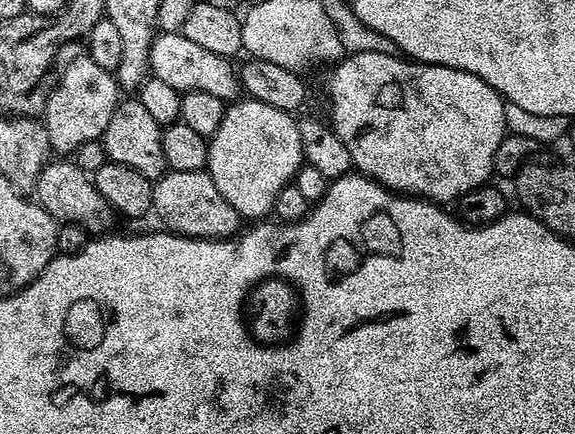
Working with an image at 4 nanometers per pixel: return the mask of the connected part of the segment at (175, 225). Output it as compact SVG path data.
M168 171L154 182L154 187L151 208L154 216L159 216L170 232L181 237L208 239L234 237L240 232L239 213L225 203L221 191L217 191L217 183L213 183L206 171Z

